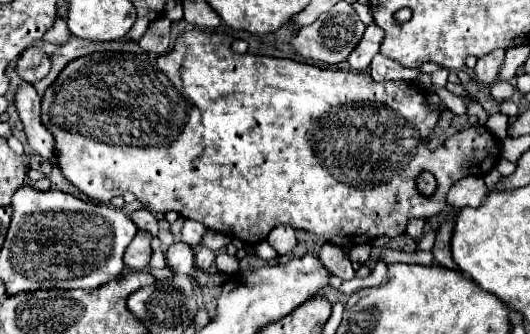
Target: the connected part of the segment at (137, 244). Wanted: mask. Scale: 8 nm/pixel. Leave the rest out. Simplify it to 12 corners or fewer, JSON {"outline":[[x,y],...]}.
{"outline":[[137,231],[125,249],[125,265],[143,271],[151,257],[151,235]]}

